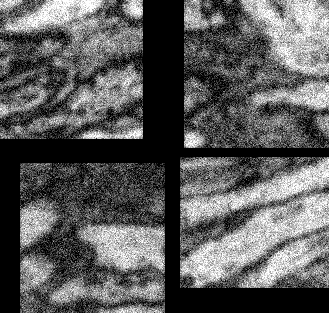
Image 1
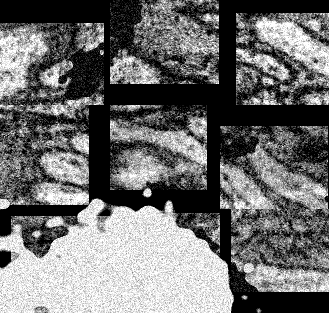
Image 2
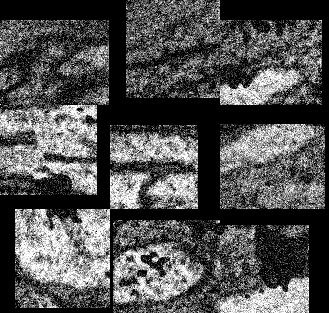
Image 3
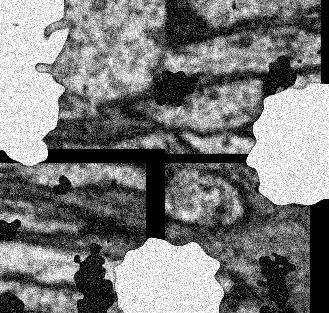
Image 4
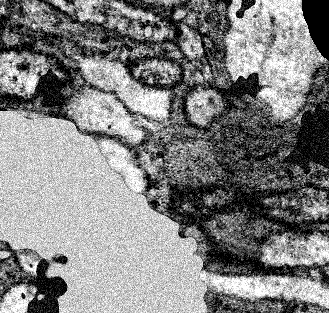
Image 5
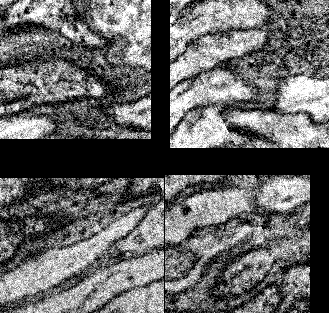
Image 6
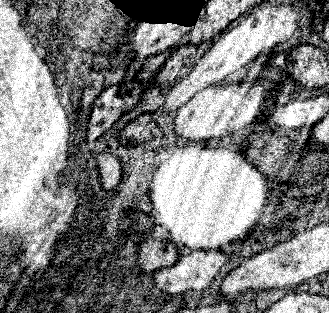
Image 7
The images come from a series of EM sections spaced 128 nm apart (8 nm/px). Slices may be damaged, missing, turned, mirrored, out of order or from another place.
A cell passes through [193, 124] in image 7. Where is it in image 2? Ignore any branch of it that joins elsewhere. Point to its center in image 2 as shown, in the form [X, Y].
[244, 194]

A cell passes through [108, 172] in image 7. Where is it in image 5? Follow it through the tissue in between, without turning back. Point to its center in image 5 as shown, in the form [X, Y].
[201, 104]

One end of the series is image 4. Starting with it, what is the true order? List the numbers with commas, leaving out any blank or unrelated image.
4, 3, 1, 6, 2, 5, 7

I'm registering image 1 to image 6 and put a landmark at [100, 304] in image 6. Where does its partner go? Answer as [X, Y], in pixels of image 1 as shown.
[276, 212]

